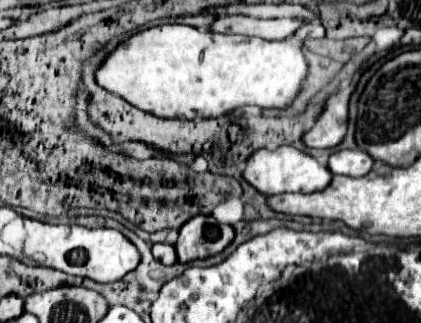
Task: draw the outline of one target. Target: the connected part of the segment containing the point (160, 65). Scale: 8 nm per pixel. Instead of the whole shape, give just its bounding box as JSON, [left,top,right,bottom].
[94,21,324,119]

